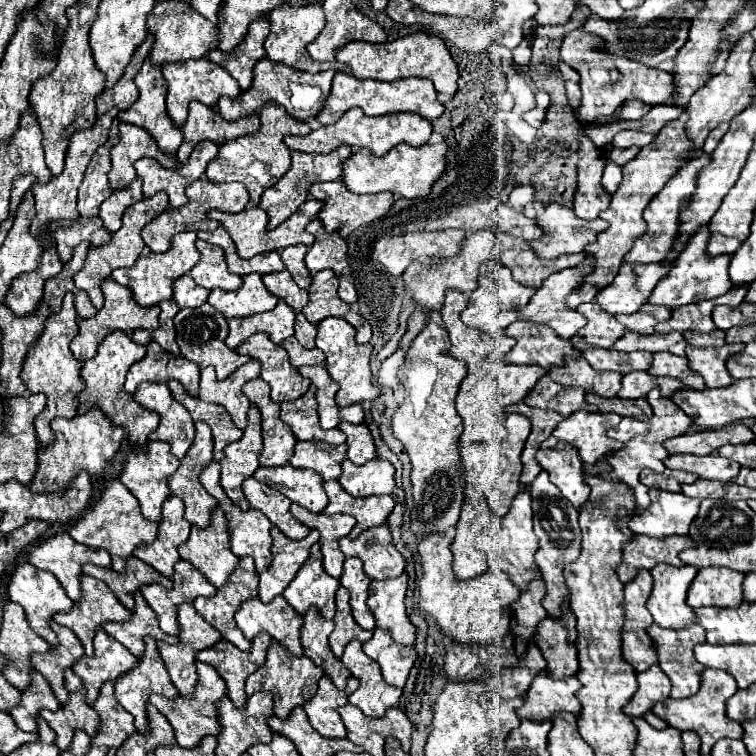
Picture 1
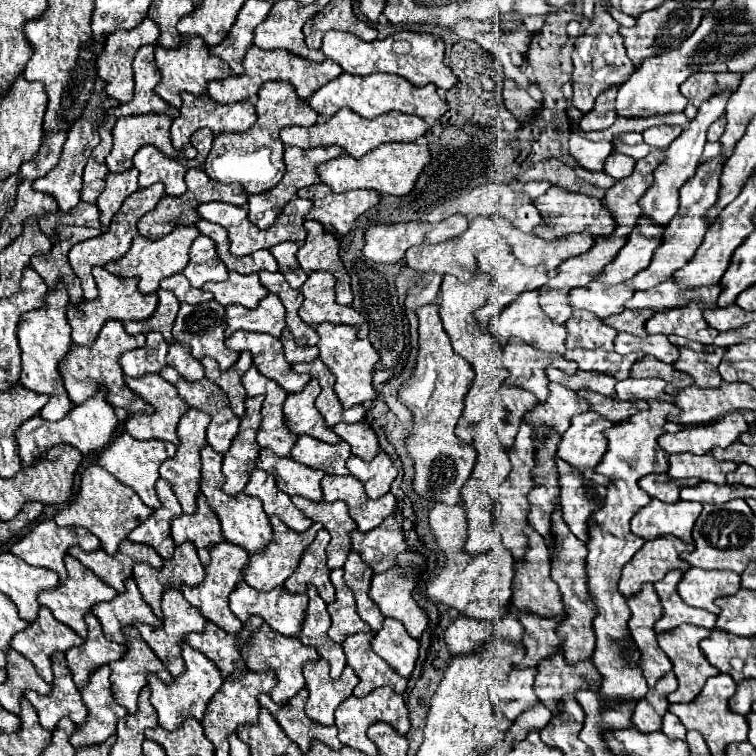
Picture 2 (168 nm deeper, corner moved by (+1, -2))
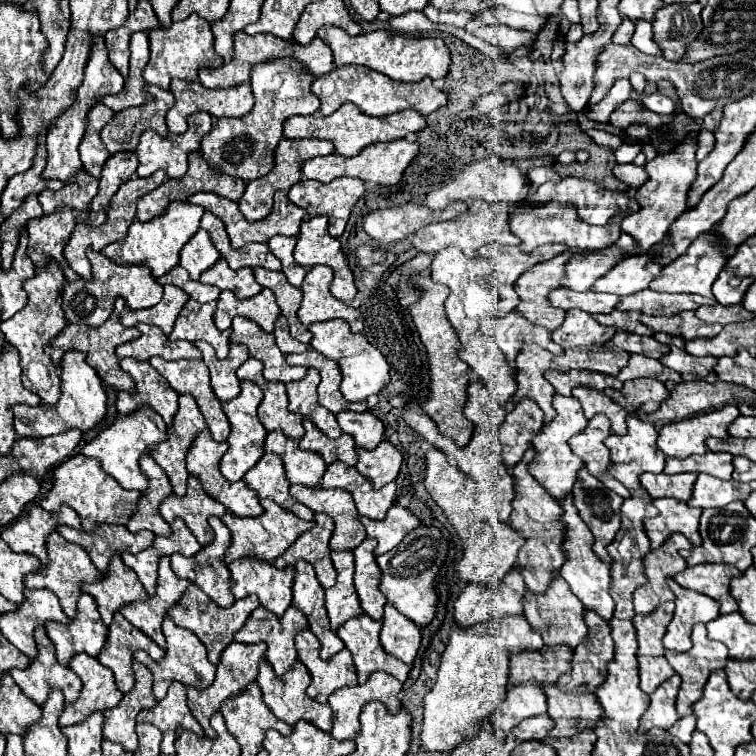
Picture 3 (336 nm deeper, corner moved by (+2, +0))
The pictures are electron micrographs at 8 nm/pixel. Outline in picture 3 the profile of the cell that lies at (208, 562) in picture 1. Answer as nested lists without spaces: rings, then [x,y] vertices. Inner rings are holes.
[[[189,476],[187,480],[187,494],[185,498],[177,498],[171,494],[171,498],[165,498],[159,506],[159,514],[165,518],[165,522],[173,522],[173,518],[183,518],[187,528],[193,532],[193,536],[199,540],[201,546],[207,546],[213,542],[213,530],[207,522],[209,516],[223,516],[225,506],[205,494],[201,482],[197,476]]]

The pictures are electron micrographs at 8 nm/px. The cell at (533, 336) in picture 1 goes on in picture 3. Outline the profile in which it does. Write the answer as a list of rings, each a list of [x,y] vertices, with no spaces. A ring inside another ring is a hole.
[[[533,344],[525,346],[525,350],[521,350],[521,354],[517,356],[517,392],[511,398],[511,402],[517,404],[521,398],[535,400],[539,408],[545,412],[545,424],[549,424],[555,418],[555,408],[551,406],[555,388],[543,376],[545,370],[553,366],[553,354]]]

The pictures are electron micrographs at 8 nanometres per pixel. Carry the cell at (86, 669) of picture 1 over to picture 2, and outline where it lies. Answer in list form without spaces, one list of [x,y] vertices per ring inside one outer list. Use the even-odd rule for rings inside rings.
[[[94,614],[86,616],[86,624],[88,624],[88,638],[84,640],[84,644],[66,652],[66,662],[78,690],[86,688],[90,674],[98,670],[98,666],[112,664],[126,654],[126,648],[122,644],[106,640]]]

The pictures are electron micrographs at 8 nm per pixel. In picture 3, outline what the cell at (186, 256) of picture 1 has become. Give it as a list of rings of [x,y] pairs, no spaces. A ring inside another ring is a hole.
[[[171,202],[167,206],[167,212],[161,214],[159,218],[149,220],[149,222],[135,220],[127,230],[127,236],[119,242],[113,242],[113,244],[105,246],[103,254],[109,256],[113,262],[123,264],[123,266],[127,266],[127,264],[147,264],[151,268],[151,274],[155,278],[159,278],[179,262],[179,250],[199,230],[199,220],[201,220],[203,212],[205,210],[201,206],[195,206],[195,204],[189,204],[189,202]]]

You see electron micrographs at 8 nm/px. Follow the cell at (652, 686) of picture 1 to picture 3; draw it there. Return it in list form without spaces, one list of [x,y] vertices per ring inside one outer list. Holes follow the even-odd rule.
[[[673,674],[651,694],[651,704],[639,722],[639,730],[637,730],[639,734],[647,732],[651,728],[667,730],[679,720],[679,714],[675,710],[675,696],[677,696],[679,684],[681,684],[681,678],[677,674]]]

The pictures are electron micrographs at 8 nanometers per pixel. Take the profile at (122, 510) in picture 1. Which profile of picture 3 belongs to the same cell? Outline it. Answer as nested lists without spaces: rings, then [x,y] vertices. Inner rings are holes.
[[[75,454],[53,470],[51,490],[43,496],[39,506],[49,512],[55,512],[55,510],[59,510],[61,504],[67,504],[79,514],[83,530],[91,532],[97,528],[99,522],[127,524],[129,516],[137,510],[139,496],[141,496],[139,492],[125,490],[123,486],[119,486],[119,482],[113,476],[105,474],[105,470],[101,470],[101,466],[97,466],[97,462],[93,462],[93,458]]]

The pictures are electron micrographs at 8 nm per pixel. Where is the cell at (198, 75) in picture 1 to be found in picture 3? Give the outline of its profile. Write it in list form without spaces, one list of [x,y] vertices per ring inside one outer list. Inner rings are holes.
[[[191,14],[181,22],[173,22],[169,28],[155,28],[149,32],[151,60],[143,70],[143,78],[147,84],[155,84],[163,90],[169,90],[171,78],[181,80],[197,80],[199,68],[215,68],[223,66],[223,58],[213,50],[213,34],[211,24],[201,16]]]

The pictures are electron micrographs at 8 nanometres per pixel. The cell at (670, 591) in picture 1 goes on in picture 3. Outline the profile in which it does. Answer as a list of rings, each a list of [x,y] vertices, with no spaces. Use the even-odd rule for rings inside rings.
[[[667,578],[671,590],[675,592],[675,614],[673,620],[667,626],[667,634],[663,638],[665,650],[673,652],[687,652],[691,644],[691,630],[695,624],[711,622],[719,616],[719,602],[705,596],[697,594],[693,590],[681,588],[673,578]]]

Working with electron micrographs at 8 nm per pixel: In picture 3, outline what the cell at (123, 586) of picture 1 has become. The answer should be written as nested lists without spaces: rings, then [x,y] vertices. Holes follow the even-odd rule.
[[[57,526],[57,530],[65,540],[83,546],[99,572],[107,572],[109,560],[115,552],[137,554],[139,550],[151,546],[155,538],[155,534],[149,530],[133,534],[125,526],[101,526],[97,534],[85,534],[85,530],[73,530],[71,526]]]

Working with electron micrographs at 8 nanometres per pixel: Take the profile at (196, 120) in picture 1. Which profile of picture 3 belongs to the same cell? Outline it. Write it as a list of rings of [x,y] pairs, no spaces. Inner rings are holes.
[[[173,80],[169,90],[175,96],[173,108],[167,112],[167,128],[169,128],[171,134],[183,134],[187,130],[187,116],[191,116],[195,112],[209,112],[215,118],[223,118],[223,116],[239,118],[239,116],[245,116],[253,108],[253,94],[251,94],[249,82],[243,82],[239,86],[231,86],[231,88],[209,90],[209,88],[201,86],[199,82]]]

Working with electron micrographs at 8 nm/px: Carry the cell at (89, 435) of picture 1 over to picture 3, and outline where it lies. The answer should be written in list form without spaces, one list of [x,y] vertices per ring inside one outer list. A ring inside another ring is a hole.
[[[69,352],[61,360],[61,396],[59,402],[49,406],[49,404],[37,404],[37,406],[25,406],[25,404],[15,404],[11,406],[13,418],[15,418],[15,432],[17,436],[23,438],[35,438],[35,436],[53,436],[59,432],[65,432],[69,428],[79,428],[81,432],[87,432],[95,424],[99,424],[105,416],[105,390],[101,386],[101,380],[97,372],[85,362],[83,352]]]

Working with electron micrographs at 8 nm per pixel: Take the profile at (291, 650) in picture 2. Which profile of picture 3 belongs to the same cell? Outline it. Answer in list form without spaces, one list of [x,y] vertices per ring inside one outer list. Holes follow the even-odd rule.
[[[259,606],[257,610],[253,610],[253,614],[247,618],[245,626],[235,634],[235,640],[241,644],[253,644],[253,642],[265,642],[267,644],[267,652],[265,658],[271,662],[271,666],[275,668],[275,672],[281,676],[285,670],[289,670],[295,662],[297,662],[297,648],[295,648],[295,634],[303,628],[307,628],[307,618],[301,614],[301,610],[297,610],[295,606],[289,606],[289,610],[285,610],[285,614],[281,618],[277,618],[273,612],[263,610],[263,606]]]

